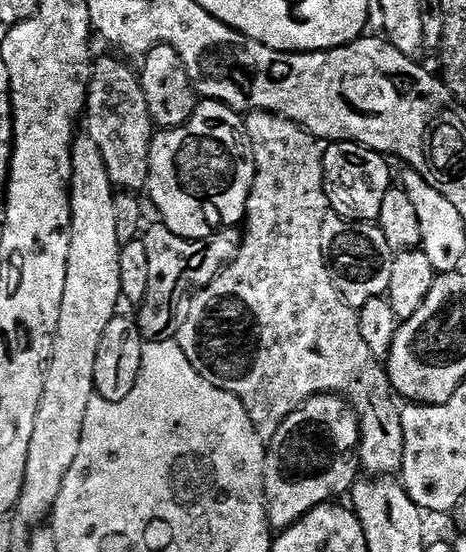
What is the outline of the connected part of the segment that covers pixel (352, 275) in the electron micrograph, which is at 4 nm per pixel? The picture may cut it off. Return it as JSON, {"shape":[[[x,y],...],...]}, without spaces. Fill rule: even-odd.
{"shape":[[[330,211],[324,219],[324,227],[320,227],[320,243],[338,294],[355,311],[364,307],[368,299],[387,296],[396,252],[388,247],[384,231],[378,224],[372,221],[353,221]]]}

